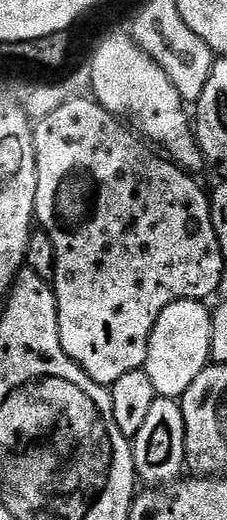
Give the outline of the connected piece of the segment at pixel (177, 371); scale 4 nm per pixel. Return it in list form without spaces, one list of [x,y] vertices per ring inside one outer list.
[[[197,300],[173,302],[157,318],[153,334],[149,338],[149,350],[145,371],[153,382],[156,397],[179,400],[193,386],[197,374],[205,371],[210,361],[211,308]]]

